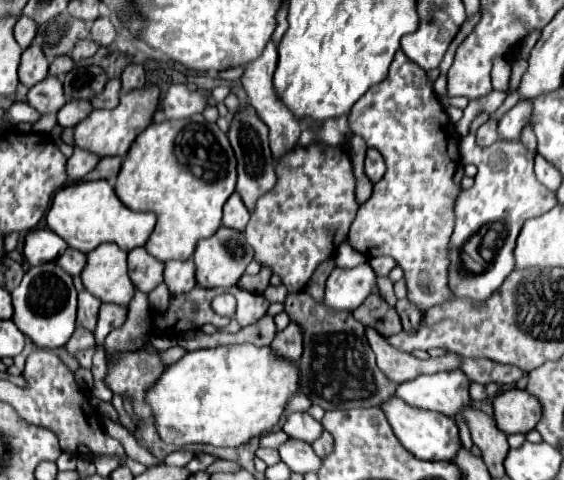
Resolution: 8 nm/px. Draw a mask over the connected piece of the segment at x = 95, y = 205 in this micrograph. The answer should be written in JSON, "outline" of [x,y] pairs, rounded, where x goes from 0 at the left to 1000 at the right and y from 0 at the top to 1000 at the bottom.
{"outline":[[[144,377],[115,385],[98,402],[80,456],[90,481],[105,485],[105,494],[115,498],[126,519],[137,519],[144,527],[158,527],[186,502],[207,506],[211,515],[218,515],[218,523],[254,515],[275,473],[271,444],[239,444],[225,435],[190,377]]]}

